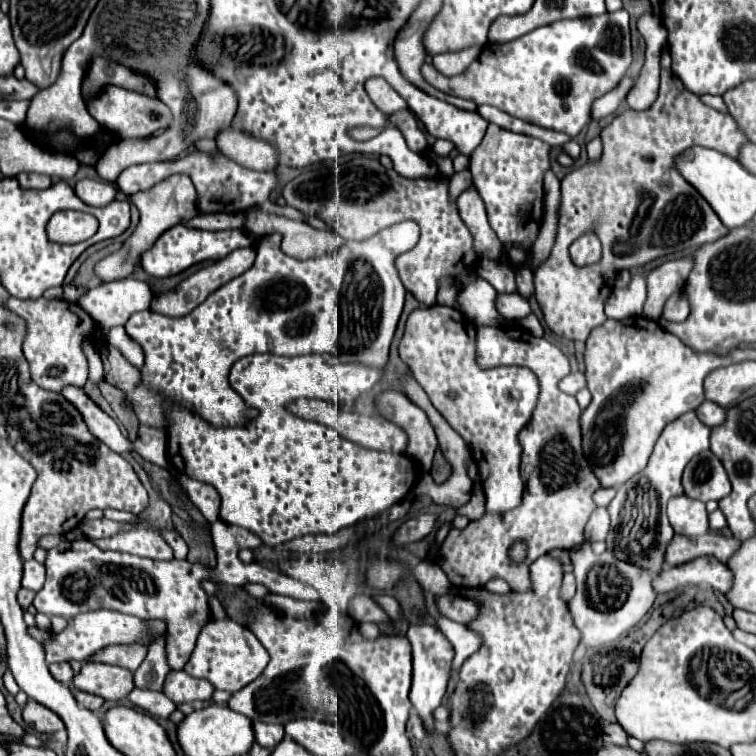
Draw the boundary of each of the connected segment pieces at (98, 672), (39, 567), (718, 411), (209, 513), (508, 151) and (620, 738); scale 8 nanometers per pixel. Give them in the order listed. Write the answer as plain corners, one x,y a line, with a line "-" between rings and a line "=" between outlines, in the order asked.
86,663
80,673
74,675
74,687
104,699
124,699
132,689
132,673
128,669
106,665
106,663
=
34,559
24,561
24,579
22,587
28,587
32,591
40,591
46,581
46,567
=
704,401
700,409
696,409
696,413
700,413
700,421
708,427
718,427
726,421
726,409
712,401
=
178,475
180,483
184,485
190,501
194,505
198,505
200,513
206,517
208,523
214,523
218,521
218,507
220,507
220,497
216,495
216,489
210,487
210,485
204,485
200,481
192,481
192,479
186,479
182,475
=
488,125
482,143
470,155
474,187
486,203
488,221
506,245
532,245
544,215
544,173
550,169
550,145
540,139
=
606,723
604,727
604,743
606,745
620,745
626,747
628,745
628,733
618,725
618,723

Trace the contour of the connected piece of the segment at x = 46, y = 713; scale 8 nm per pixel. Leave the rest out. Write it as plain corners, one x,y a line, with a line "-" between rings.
32,699
26,703
22,717
24,717
26,725
38,733
56,733
56,731
64,729
64,721
54,711
46,709
44,705
40,705
38,701
32,701

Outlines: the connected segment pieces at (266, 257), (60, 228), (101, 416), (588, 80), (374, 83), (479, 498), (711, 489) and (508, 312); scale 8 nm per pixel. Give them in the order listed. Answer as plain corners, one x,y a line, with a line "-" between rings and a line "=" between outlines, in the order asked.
412,221
392,225
378,235
364,241
348,241
338,253
316,259
294,259
280,249
282,235
272,233
256,241
254,265
240,277
228,281
216,289
204,303
184,317
166,317
150,309
134,313
124,325
128,335
136,339
146,355
144,361
144,383
130,395
134,401
134,413
140,423
166,429
164,409
158,397
170,397
172,401
192,407
204,415
212,425
242,425
256,415
248,409
242,397
230,387
228,373
236,359
252,353
276,353
276,355
308,355
308,353
330,353
340,357
342,363
360,361
372,367
384,367
388,363
388,349
404,307
406,289
398,279
394,259
396,255
412,249
418,241
420,229
=
60,211
54,213
46,225
48,239
54,243
80,243
98,231
98,221
88,213
=
64,387
62,395
74,403
78,407
78,411
84,415
84,419
88,421
88,427
92,431
92,435
96,435
102,443
106,443
112,451
116,453
124,453
132,449
132,443
122,435
120,427
116,425
116,421
104,413
82,387
=
620,9
616,13
604,13
596,19
564,19
552,25
538,27
520,39
510,43
488,43
480,57
460,75
444,77
432,65
424,65
424,77
432,81
440,91
448,95
456,95
462,99
470,99
476,105
494,105
512,117
524,119
528,123
536,123
546,129
562,131
570,137
576,137
584,127
592,123
592,103
616,89
622,77
626,75
632,63
632,47
630,47
630,25
628,11
=
372,77
366,81
366,91
368,95
374,99
374,103
378,107
382,107
382,111
388,113
396,113
400,109
408,109
406,101
382,79
382,77
=
476,481
474,483
474,489
472,489
472,497
466,505
462,505
458,509
460,515
466,515
470,521
478,521
484,517
486,509
484,509
484,493
482,493
482,485
=
712,451
698,453
686,465
682,485
684,485
684,495
702,503
720,501
732,491
730,479
720,459
712,455
=
512,293
512,295
500,295
500,313
506,317
506,319
522,319
522,317
528,317
532,315
532,307
528,303
528,299
524,299
522,295
518,293

